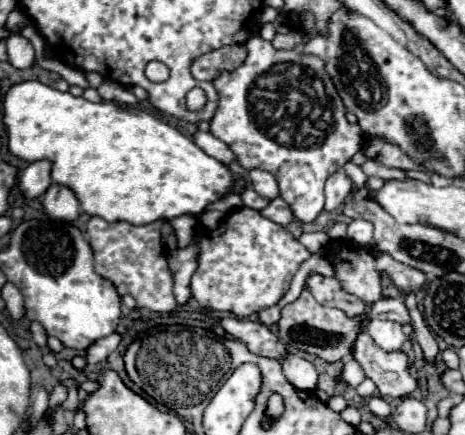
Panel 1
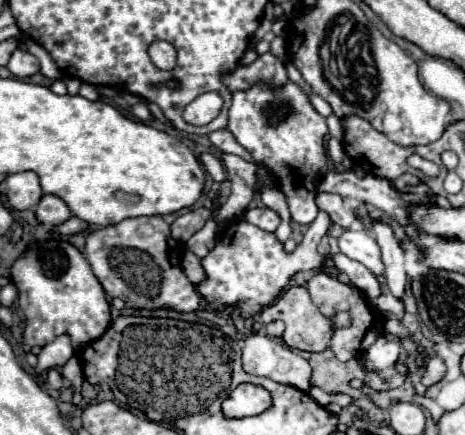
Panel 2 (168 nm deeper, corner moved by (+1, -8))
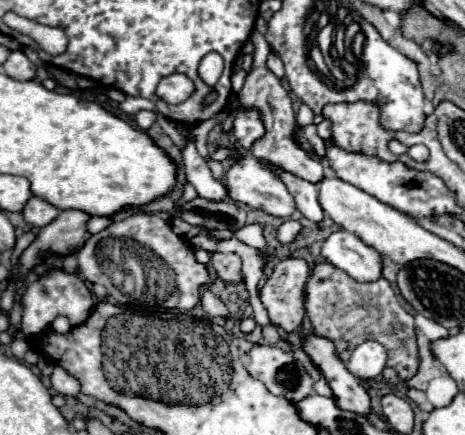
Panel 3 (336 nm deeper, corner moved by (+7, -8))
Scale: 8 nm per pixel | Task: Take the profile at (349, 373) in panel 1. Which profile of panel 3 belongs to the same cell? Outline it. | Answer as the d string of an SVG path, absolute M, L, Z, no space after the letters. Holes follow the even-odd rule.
M308 334L302 340L302 348L320 368L328 386L332 388L336 404L348 412L366 416L370 412L370 396L358 384L358 380L348 372L344 362L336 356L336 346L332 344L332 340L324 336Z

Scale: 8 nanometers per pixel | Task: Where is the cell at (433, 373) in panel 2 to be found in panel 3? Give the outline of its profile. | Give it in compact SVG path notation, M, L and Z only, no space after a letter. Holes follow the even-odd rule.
M328 262L316 264L314 270L310 272L310 278L306 282L306 316L314 328L316 334L330 338L336 344L336 350L340 354L340 360L348 362L352 350L366 342L366 340L376 340L380 342L386 352L388 352L388 382L390 384L398 384L398 382L406 382L410 380L416 372L418 372L418 348L416 348L416 334L414 334L414 318L400 306L394 290L390 288L388 280L380 278L378 282L372 284L360 284L356 280L352 280L350 276L346 276L342 270L334 268Z

